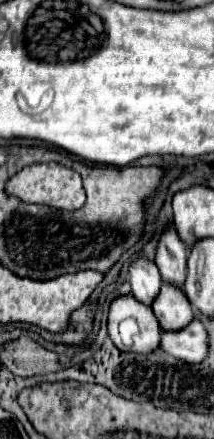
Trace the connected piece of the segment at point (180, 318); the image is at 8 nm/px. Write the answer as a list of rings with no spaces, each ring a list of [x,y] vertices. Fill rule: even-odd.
[[[162,283],[160,293],[156,295],[152,303],[154,315],[158,317],[160,327],[166,331],[176,331],[180,327],[186,327],[188,321],[192,321],[192,305],[188,303],[182,289],[178,289],[174,283]]]

